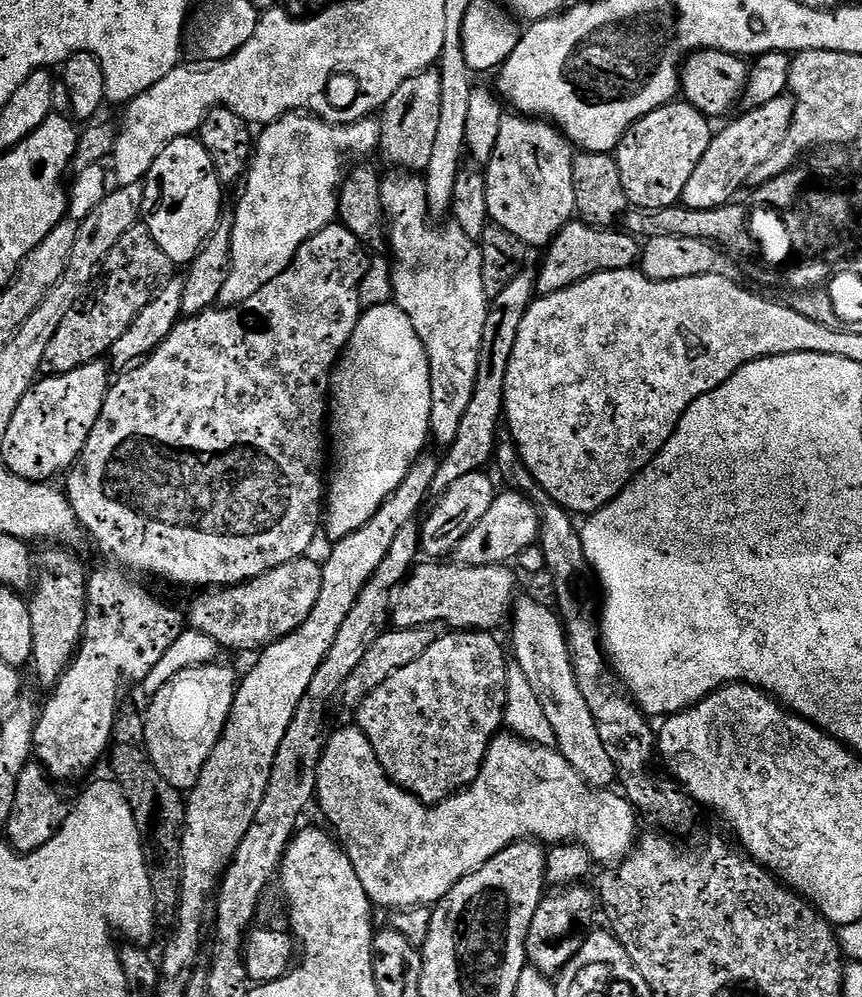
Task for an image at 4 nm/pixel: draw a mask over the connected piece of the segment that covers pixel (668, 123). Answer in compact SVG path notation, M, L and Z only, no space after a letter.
M686 102L664 104L658 110L646 114L620 139L614 153L618 170L622 174L622 186L633 209L658 210L681 203L686 182L702 161L714 135L709 117Z

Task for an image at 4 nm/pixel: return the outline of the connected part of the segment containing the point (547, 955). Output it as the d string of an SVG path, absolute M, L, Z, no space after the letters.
M583 883L549 891L534 910L534 922L530 922L530 934L526 938L528 964L545 976L552 978L563 971L574 954L584 945L592 924L592 907L597 907L598 896Z

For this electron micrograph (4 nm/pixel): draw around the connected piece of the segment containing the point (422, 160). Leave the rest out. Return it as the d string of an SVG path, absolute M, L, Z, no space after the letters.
M439 71L419 72L390 97L379 113L380 146L379 155L384 155L396 170L407 170L412 174L424 174L433 157L434 142L437 141L438 122L441 121L442 78Z

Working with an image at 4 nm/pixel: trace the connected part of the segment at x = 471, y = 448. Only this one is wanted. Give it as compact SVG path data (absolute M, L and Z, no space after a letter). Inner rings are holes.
M531 270L520 272L508 285L501 287L491 301L486 330L482 334L482 350L478 366L478 382L474 384L474 398L466 408L462 418L462 426L458 428L458 438L447 447L445 456L439 457L438 474L434 474L432 492L442 494L458 482L458 478L471 472L479 472L491 465L497 449L496 431L502 428L504 416L504 395L506 394L506 366L510 366L510 354L514 354L514 342L518 342L518 326L522 326L522 318L532 301L537 299L537 273Z

